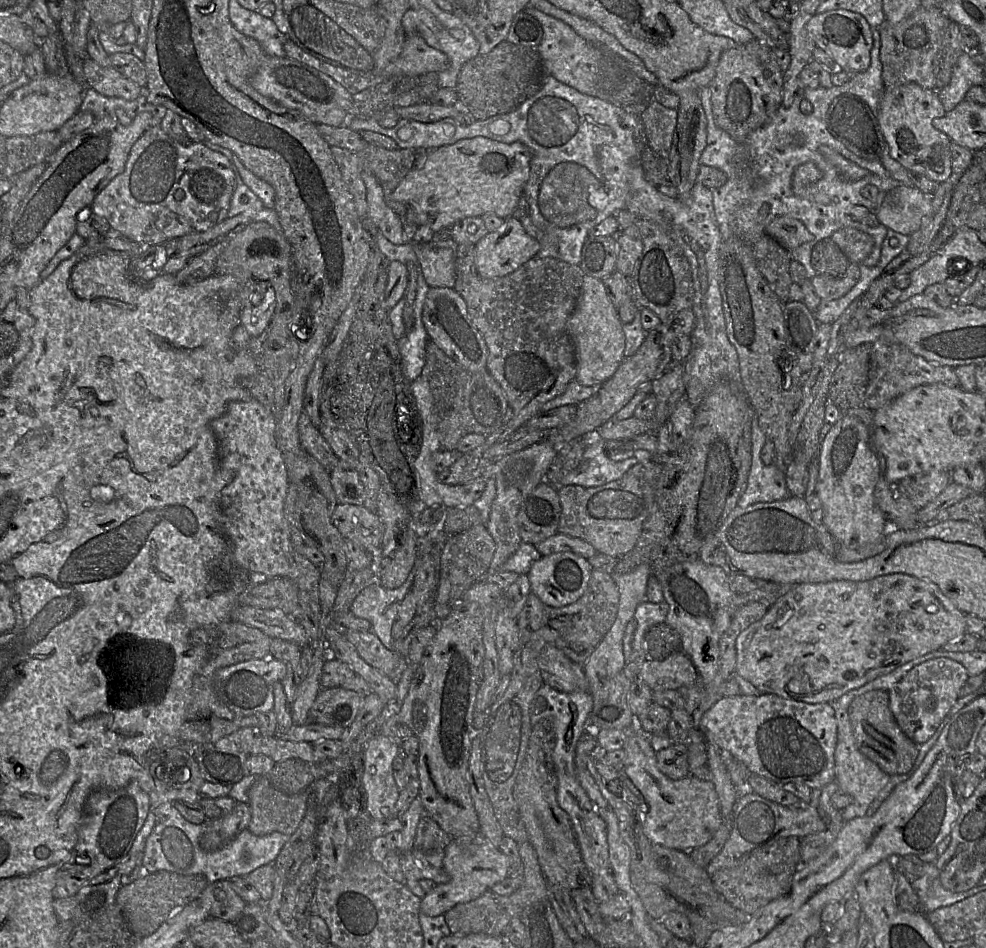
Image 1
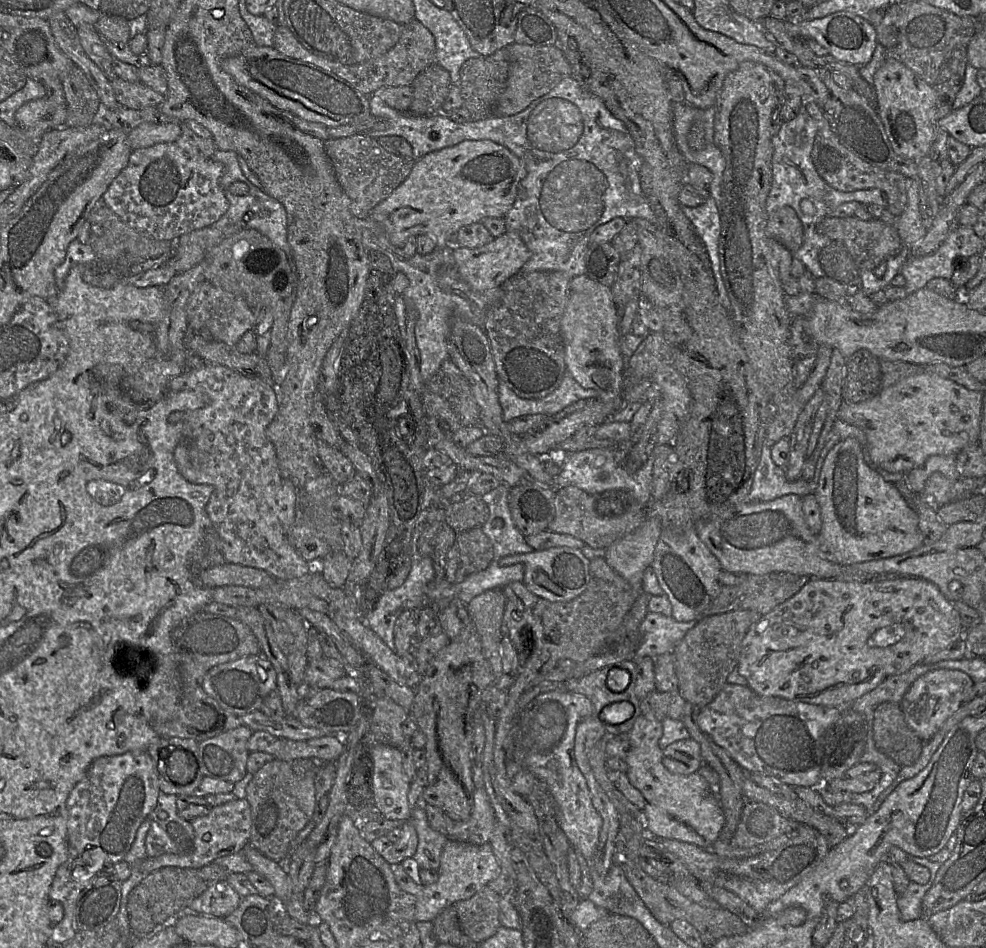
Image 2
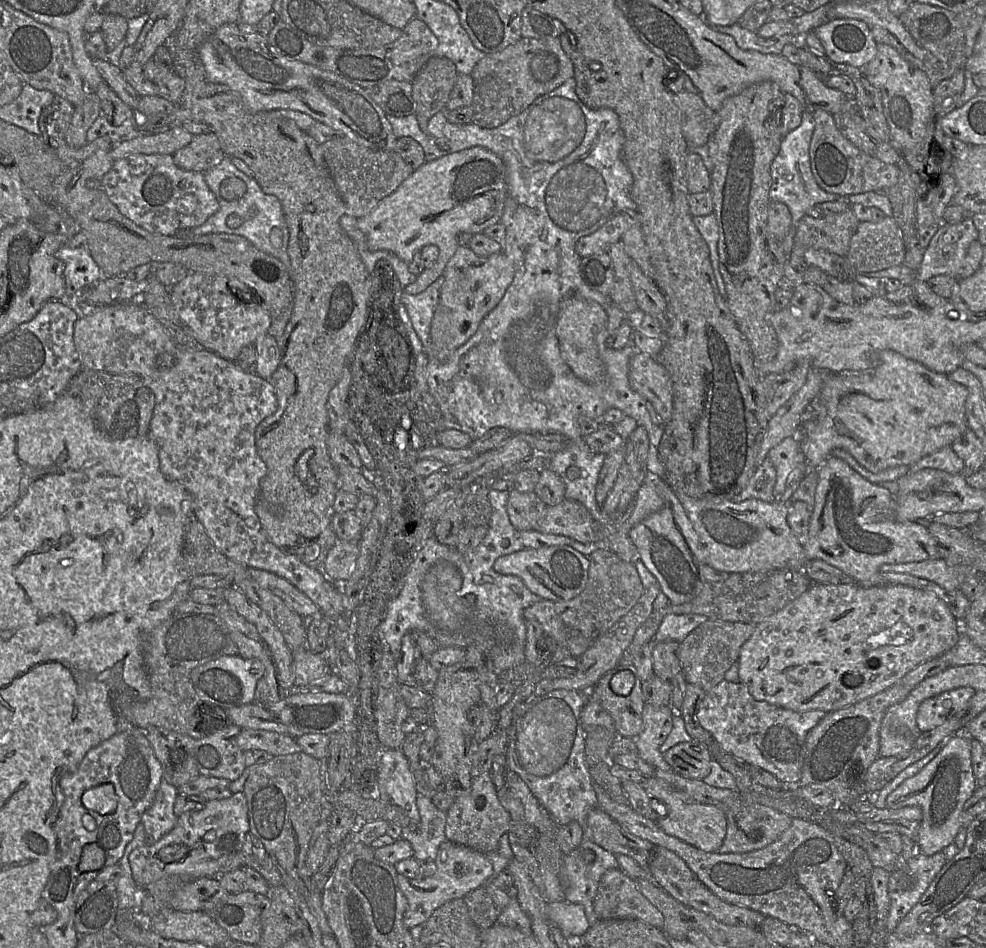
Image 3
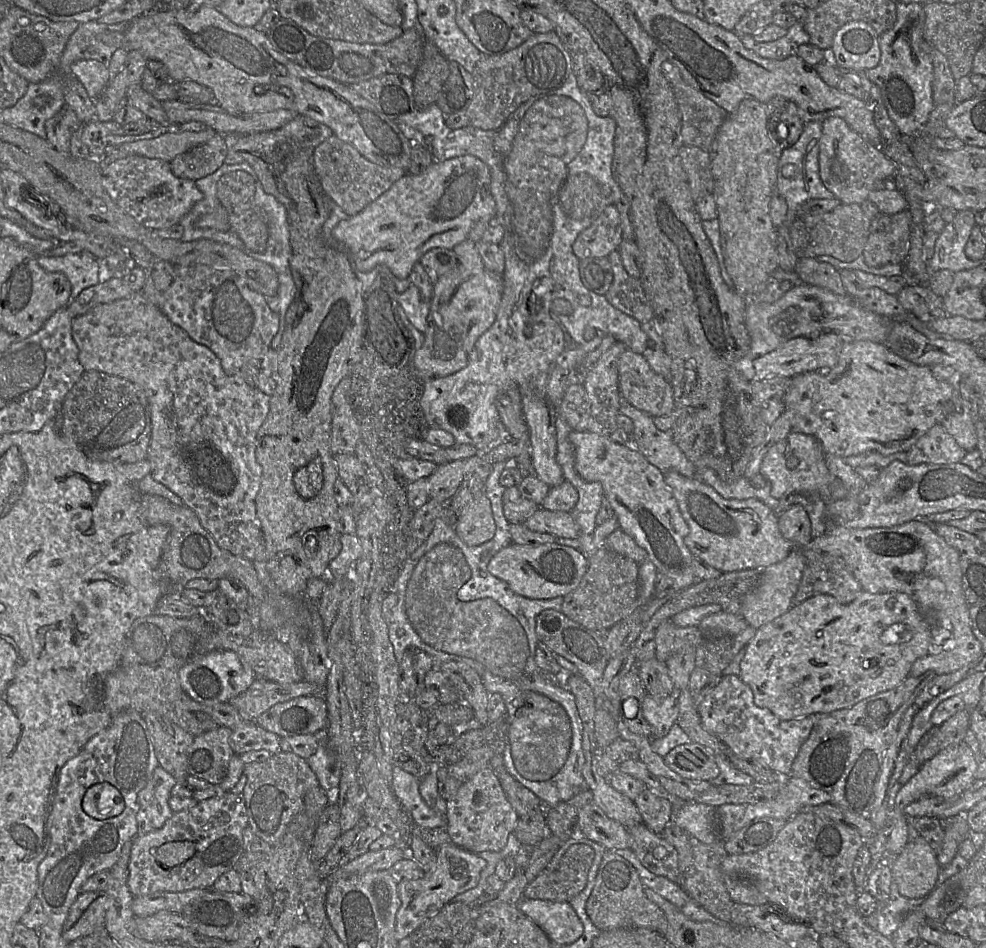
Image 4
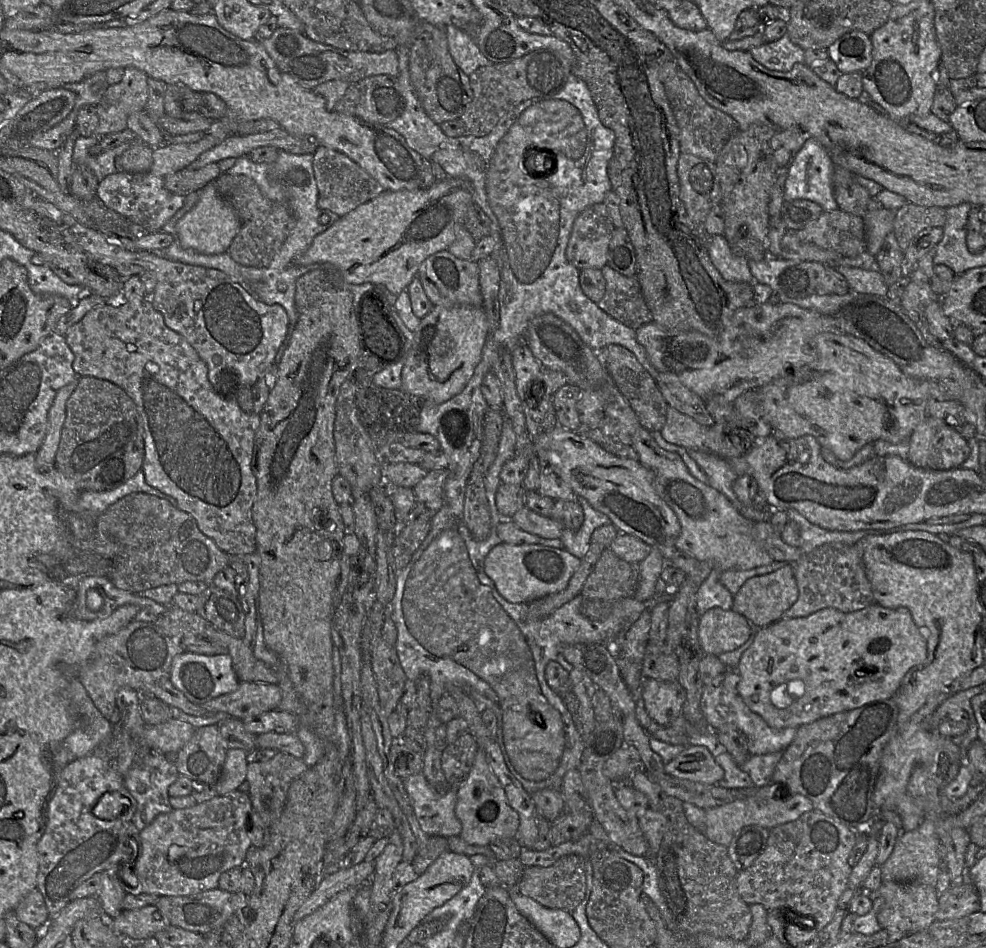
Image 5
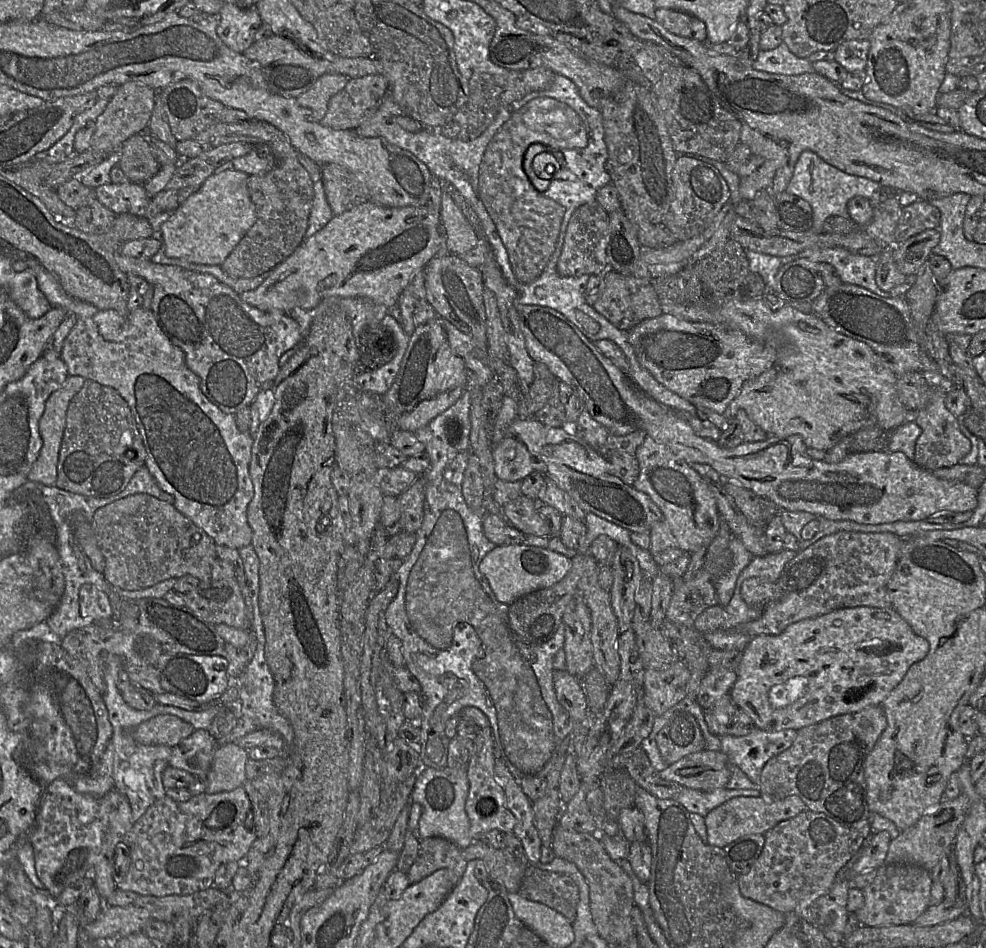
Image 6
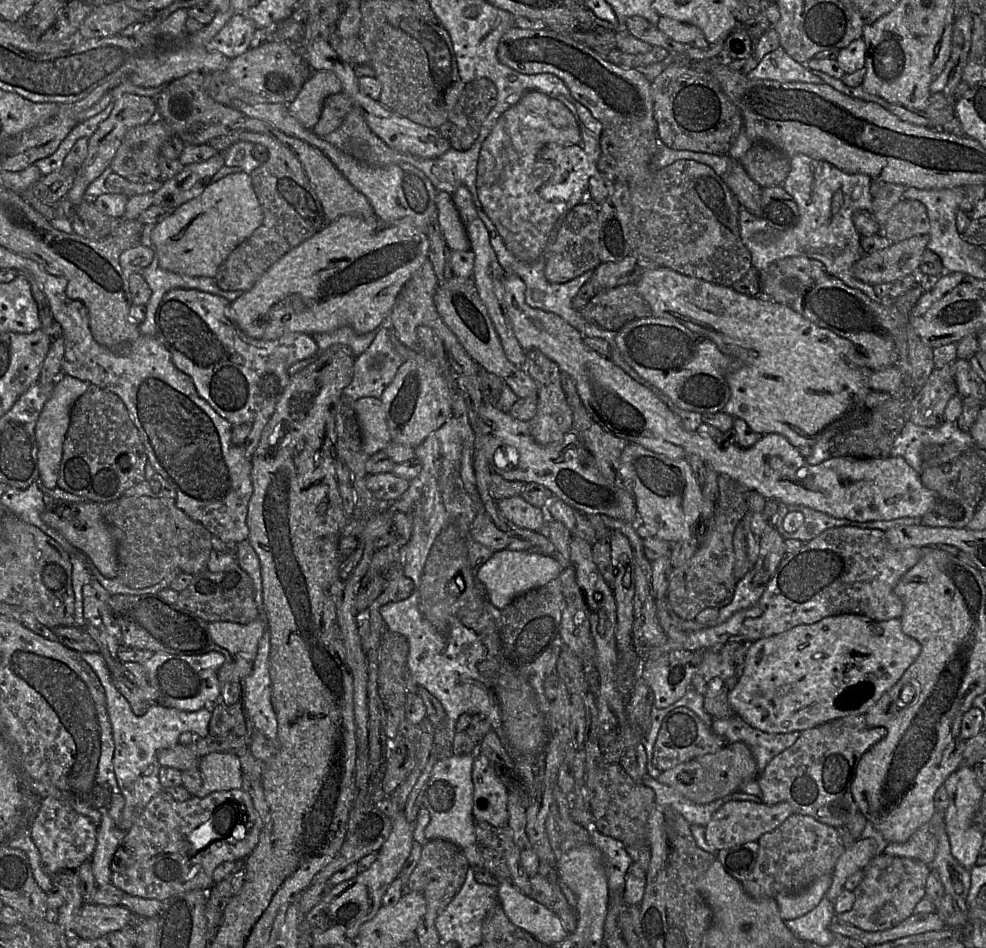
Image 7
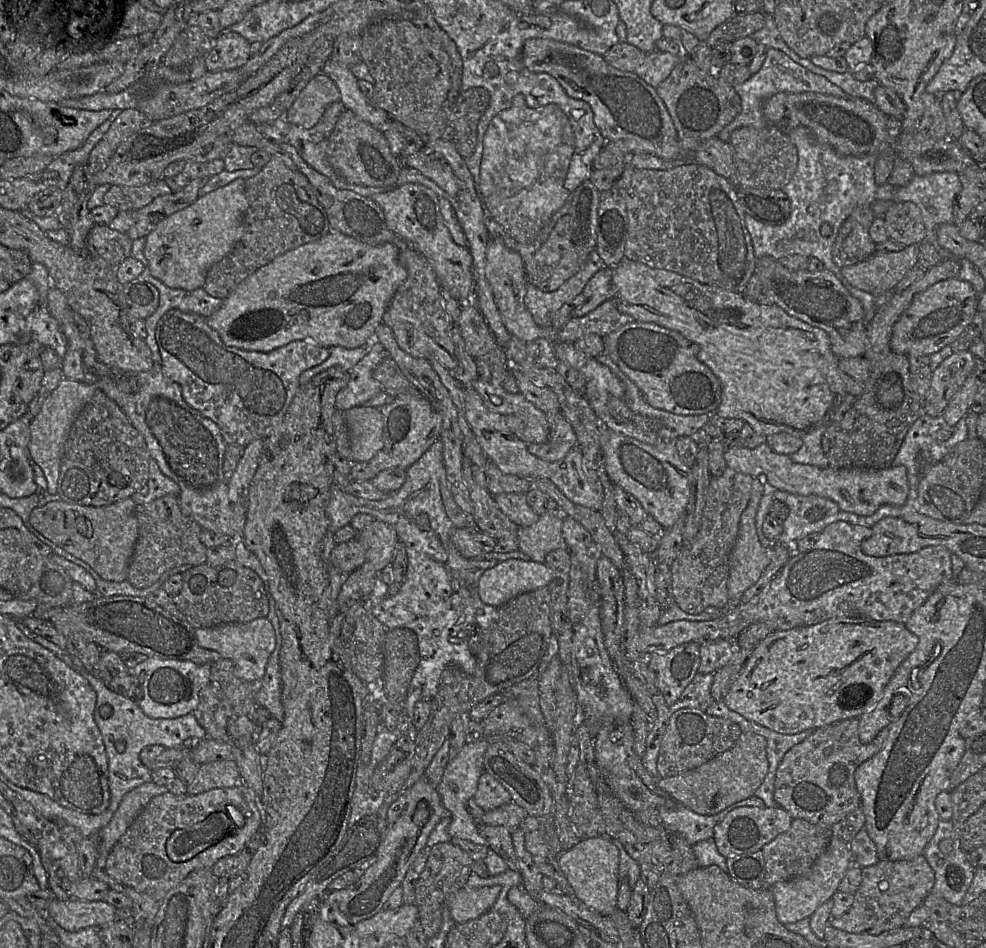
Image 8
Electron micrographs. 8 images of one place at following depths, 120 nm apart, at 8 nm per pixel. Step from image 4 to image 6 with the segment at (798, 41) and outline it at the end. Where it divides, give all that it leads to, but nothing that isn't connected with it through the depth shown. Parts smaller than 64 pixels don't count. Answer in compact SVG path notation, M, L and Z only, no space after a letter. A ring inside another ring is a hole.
M784 42L773 50L760 50L752 67L758 71L787 76L815 72L808 58L796 57Z

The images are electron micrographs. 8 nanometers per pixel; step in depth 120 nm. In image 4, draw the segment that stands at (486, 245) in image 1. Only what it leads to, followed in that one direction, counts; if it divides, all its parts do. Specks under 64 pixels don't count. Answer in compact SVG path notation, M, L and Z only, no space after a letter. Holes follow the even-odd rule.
M466 239L452 250L458 264L433 283L424 342L413 358L414 367L424 382L429 378L454 374L466 367L476 341L495 321L502 298L503 276L484 267L475 242Z

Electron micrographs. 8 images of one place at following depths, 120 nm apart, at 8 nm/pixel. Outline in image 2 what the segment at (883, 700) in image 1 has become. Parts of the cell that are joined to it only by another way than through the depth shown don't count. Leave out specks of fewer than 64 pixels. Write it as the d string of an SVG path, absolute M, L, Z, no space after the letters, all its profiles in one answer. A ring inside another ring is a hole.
M893 702L875 708L872 736L876 748L900 767L914 764L925 743L908 726L899 704Z

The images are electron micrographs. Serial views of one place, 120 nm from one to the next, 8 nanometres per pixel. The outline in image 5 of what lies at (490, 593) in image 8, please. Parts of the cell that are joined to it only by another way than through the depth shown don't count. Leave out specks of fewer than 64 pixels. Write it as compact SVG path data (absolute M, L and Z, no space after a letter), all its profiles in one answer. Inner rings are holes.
M500 543L485 558L484 571L500 595L511 603L528 603L536 598L563 591L580 567L581 559L559 549L541 544Z

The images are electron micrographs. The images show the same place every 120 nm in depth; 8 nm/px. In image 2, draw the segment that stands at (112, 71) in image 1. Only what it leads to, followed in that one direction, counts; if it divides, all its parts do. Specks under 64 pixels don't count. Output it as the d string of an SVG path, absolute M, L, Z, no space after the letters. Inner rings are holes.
M119 77L110 79L117 102L129 109L143 110L158 107L164 101L164 96L153 91L144 84L131 83Z

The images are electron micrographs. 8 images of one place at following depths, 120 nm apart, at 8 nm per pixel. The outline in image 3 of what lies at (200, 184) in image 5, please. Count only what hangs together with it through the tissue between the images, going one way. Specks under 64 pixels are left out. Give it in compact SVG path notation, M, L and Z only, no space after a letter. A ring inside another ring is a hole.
M208 131L194 135L191 142L173 155L174 163L186 171L206 172L225 156L216 134Z

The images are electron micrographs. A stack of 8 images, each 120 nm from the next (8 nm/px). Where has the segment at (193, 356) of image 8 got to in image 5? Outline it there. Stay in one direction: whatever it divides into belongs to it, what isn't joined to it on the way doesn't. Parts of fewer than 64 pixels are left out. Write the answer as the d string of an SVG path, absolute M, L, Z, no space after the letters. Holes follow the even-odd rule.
M60 210L54 213L52 220L66 241L78 245L102 264L114 268L122 279L146 272L155 275L157 284L150 297L153 308L163 316L168 328L182 335L196 350L207 365L208 379L213 389L223 398L236 399L240 389L251 388L275 363L275 355L289 329L289 319L282 306L265 304L220 270L172 261L161 256L160 252L127 251L98 230L79 224Z

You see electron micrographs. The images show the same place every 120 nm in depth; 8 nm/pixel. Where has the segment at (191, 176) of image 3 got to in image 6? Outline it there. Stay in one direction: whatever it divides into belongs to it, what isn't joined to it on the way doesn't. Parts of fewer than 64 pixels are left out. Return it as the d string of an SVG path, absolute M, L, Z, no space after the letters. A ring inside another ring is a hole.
M127 182L124 184L105 184L95 189L95 195L98 201L106 208L110 209L116 215L133 214L152 219L151 203L152 198L147 195L143 183Z

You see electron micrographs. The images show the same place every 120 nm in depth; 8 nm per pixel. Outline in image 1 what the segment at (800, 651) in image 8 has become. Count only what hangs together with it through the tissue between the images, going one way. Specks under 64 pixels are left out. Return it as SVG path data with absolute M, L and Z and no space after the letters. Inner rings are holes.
M893 573L875 577L866 581L832 581L827 583L802 583L795 585L786 595L769 607L766 614L757 622L743 630L736 639L735 672L753 684L762 694L775 694L785 699L810 704L832 702L850 690L894 671L899 666L927 653L943 648L966 633L966 615L962 613L939 589L928 580L903 573Z

